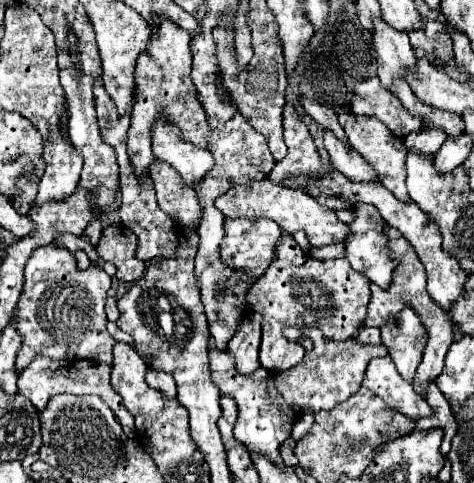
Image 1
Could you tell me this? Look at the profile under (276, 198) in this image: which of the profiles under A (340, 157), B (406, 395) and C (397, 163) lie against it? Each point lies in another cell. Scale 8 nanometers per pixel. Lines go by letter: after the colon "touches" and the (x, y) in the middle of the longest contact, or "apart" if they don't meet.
A: apart
B: apart
C: apart

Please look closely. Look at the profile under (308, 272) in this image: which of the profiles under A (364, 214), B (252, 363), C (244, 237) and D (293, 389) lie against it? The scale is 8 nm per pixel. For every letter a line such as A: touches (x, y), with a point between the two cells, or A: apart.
A: touches (355, 269)
B: touches (260, 334)
C: touches (274, 256)
D: touches (291, 367)

